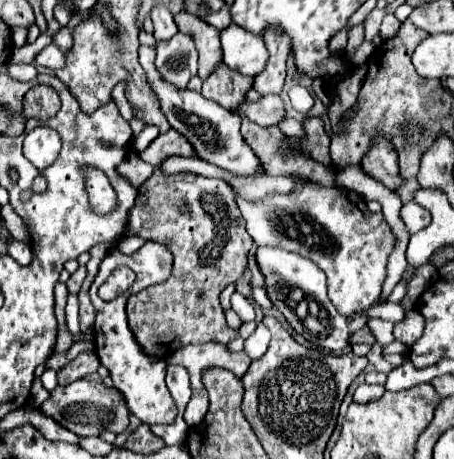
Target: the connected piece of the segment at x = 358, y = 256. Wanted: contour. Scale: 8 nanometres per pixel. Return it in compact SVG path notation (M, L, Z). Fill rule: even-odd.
M306 183L302 187L292 189L286 195L272 195L262 201L248 201L242 195L236 193L236 203L240 207L240 213L246 221L246 231L256 241L256 245L270 245L280 247L286 251L294 251L302 257L308 257L314 261L328 277L328 297L338 313L344 317L350 315L350 311L362 311L374 305L382 293L382 283L386 281L386 263L388 255L394 247L394 235L390 227L386 225L382 213L370 213L366 209L364 199L348 189L338 187L322 187L316 183Z

